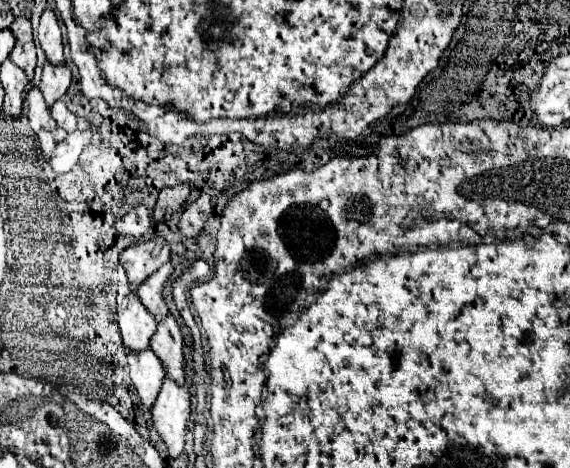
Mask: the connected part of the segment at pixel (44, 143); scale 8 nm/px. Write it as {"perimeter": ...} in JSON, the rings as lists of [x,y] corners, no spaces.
{"perimeter":[[[56,129],[56,131],[40,131],[38,133],[38,143],[42,147],[42,153],[46,153],[46,155],[52,153],[54,147],[56,147],[56,143],[60,143],[64,137],[66,137],[66,131],[62,131],[62,129]]]}

